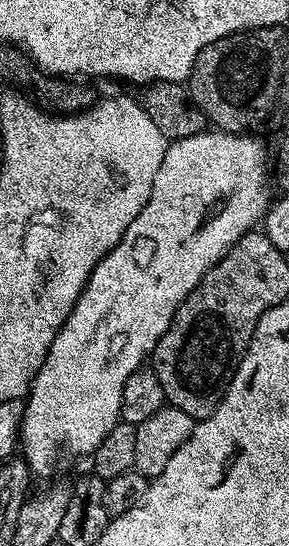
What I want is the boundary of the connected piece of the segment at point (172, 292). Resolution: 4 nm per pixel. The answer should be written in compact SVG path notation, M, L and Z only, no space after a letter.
M204 130L201 133L193 134L192 137L173 140L168 143L165 150L165 158L161 158L161 166L157 166L157 174L153 178L153 190L149 194L146 206L129 222L121 242L109 250L97 262L97 266L91 272L83 292L79 295L79 301L73 306L71 313L67 315L67 321L61 326L59 333L53 338L53 342L47 351L47 357L43 360L43 365L39 368L35 379L31 381L31 390L25 397L23 408L23 425L19 428L19 436L23 439L22 459L26 460L27 467L36 477L51 476L55 472L55 459L59 452L72 452L75 456L83 456L94 453L102 440L115 424L120 422L122 391L125 388L126 379L134 371L144 367L145 361L155 351L157 342L169 330L181 302L201 282L201 278L206 274L218 260L229 251L245 233L252 231L262 221L267 209L273 203L271 196L271 182L273 186L273 176L267 173L267 148L258 140L255 134L240 134L238 132L225 132L222 130Z

